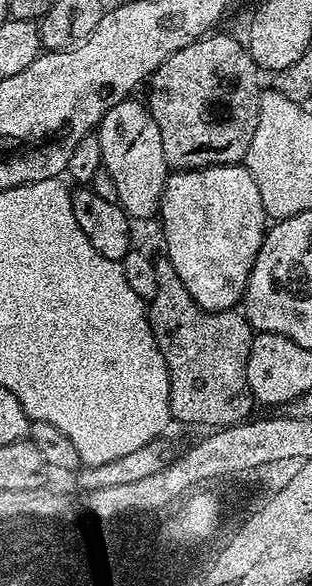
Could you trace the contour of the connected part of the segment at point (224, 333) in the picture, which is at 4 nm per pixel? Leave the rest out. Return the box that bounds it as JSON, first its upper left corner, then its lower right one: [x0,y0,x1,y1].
[148,258,256,430]

